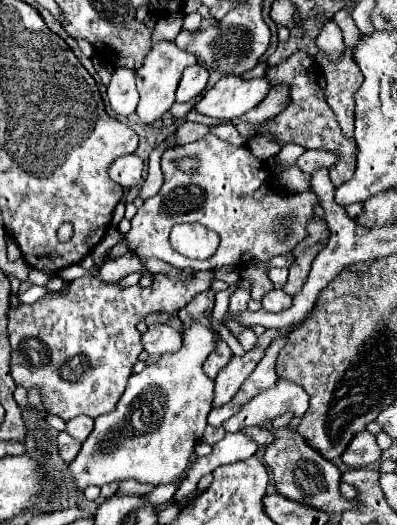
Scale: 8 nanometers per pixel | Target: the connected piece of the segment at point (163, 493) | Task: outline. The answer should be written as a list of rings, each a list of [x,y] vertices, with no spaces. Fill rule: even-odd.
[[[166,484],[166,486],[160,486],[160,488],[154,488],[152,492],[148,492],[144,498],[152,504],[152,506],[158,506],[158,504],[164,504],[168,502],[176,492],[176,484]]]

